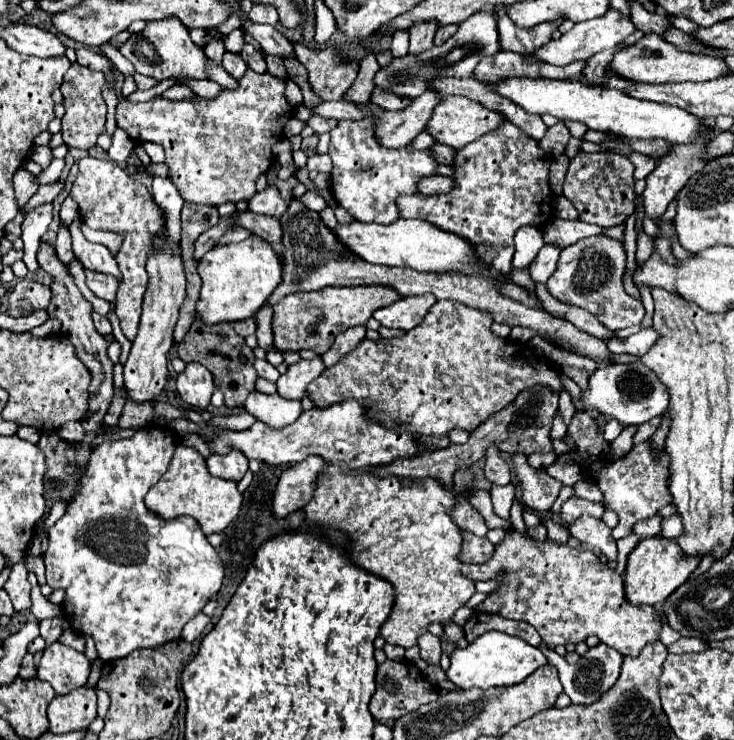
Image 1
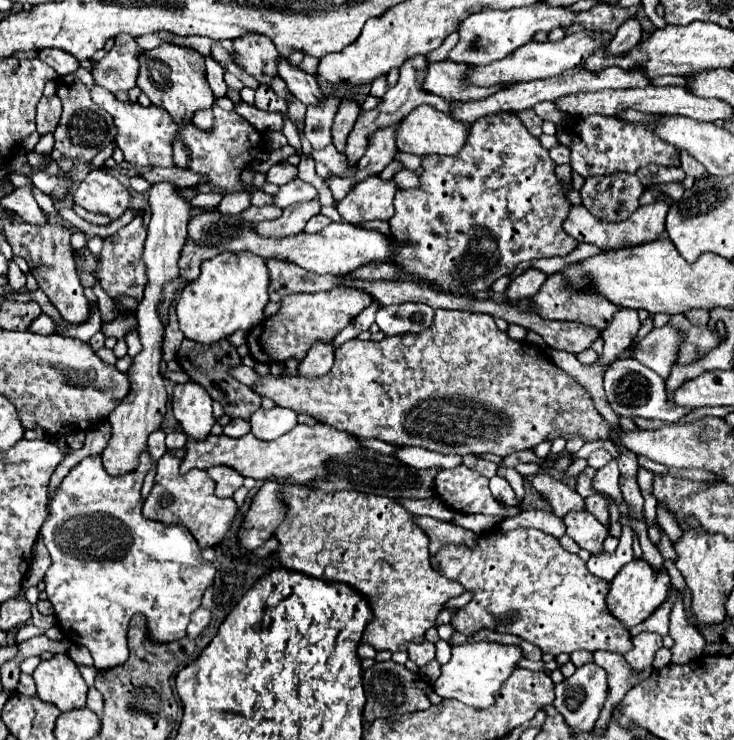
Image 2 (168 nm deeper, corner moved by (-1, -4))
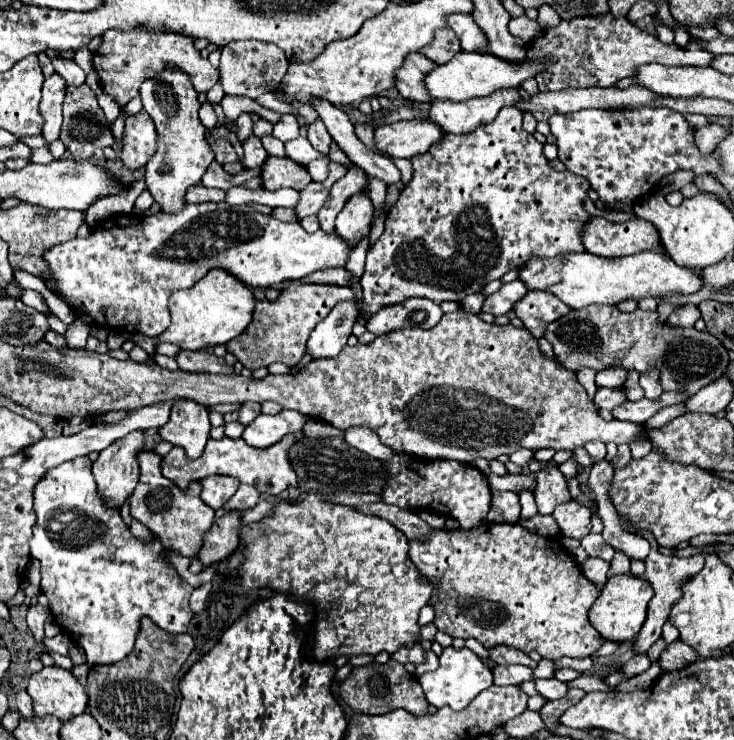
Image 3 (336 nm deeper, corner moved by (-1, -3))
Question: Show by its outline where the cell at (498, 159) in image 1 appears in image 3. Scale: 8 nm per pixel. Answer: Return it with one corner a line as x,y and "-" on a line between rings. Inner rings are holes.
504,107
500,109
500,115
484,125
484,127
476,127
474,131
470,131
468,135
444,135
444,139
440,139
438,143
434,143
424,155
416,155
410,159
414,165
414,177
412,181
400,191
398,201
392,205
392,209
388,211
386,217
386,229
382,233
382,237
376,243
368,245
368,255
366,255
366,271
360,279
360,285
364,289
364,303
362,309
368,315
374,315
380,307
384,305
392,305
392,303
400,303
408,297
426,297
434,303
444,303
444,301
462,301
464,297
478,293
488,281
500,279
504,273
520,267
520,263
524,263
524,259
528,259
528,255
548,255
548,257
556,257
556,255
564,255
566,251
584,251
584,243
582,243
582,229
584,223
588,223
592,219
592,215
584,209
584,201
588,197
588,189
590,183
574,173
558,173
548,165
548,159
542,155
542,145
522,129
522,113
516,111
516,107

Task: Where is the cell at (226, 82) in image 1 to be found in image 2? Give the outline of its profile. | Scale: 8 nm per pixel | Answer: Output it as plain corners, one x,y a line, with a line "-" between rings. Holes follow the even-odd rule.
238,102
234,104
234,110
244,116
250,124
254,124
260,132
268,132
268,130
282,130
284,126
284,116
280,112
266,112
266,110
258,110
256,106
250,106
246,102

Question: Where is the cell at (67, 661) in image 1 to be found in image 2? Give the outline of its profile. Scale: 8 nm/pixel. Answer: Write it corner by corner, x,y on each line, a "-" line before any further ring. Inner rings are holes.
56,654
50,660
42,660
32,676
38,696
56,704
60,712
86,706
88,686
78,672
78,664
68,654

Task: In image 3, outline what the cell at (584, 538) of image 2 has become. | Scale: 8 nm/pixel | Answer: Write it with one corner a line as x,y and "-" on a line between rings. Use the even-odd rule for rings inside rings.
568,501
558,505
552,511
552,517
556,519
560,533
564,537
576,537
582,539
584,535
590,533
590,509
576,503
576,501

